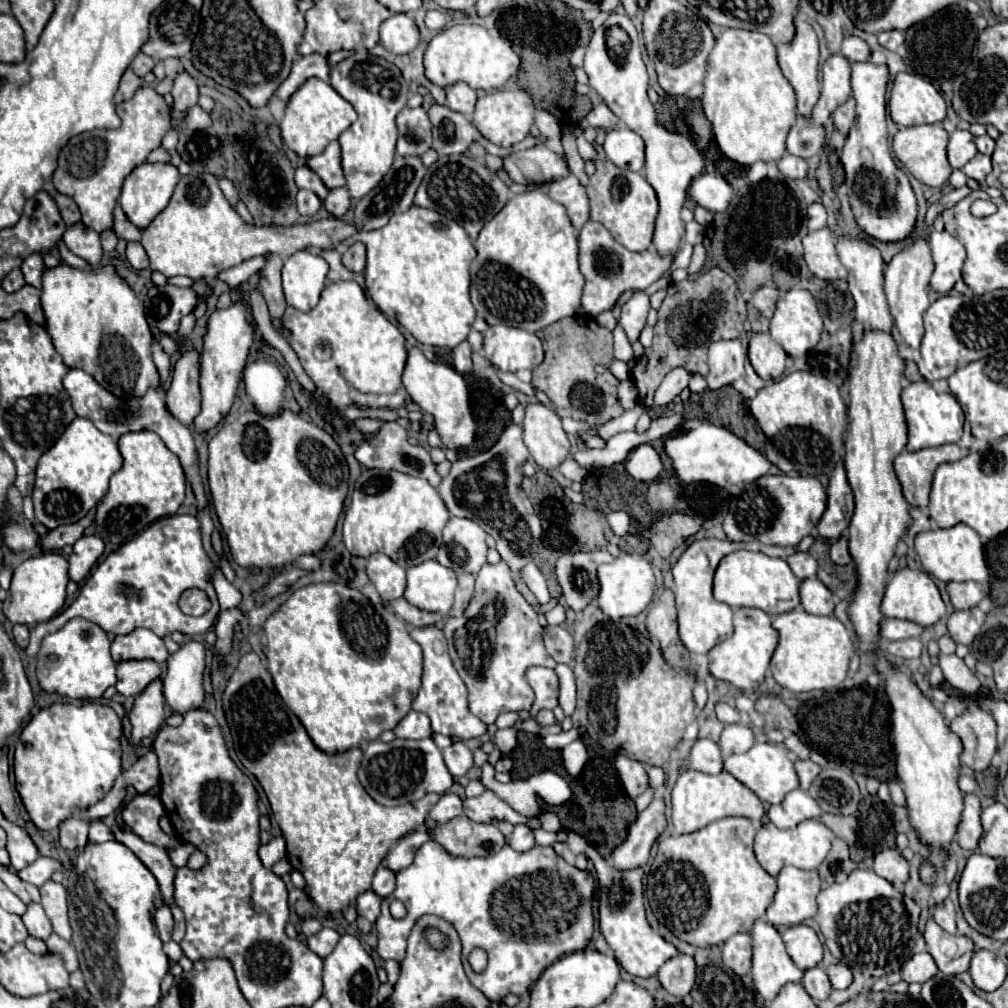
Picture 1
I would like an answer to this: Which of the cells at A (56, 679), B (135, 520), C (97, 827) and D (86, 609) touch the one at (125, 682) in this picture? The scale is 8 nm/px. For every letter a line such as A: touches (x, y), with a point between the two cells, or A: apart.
A: touches (116, 674)
B: apart
C: apart
D: apart

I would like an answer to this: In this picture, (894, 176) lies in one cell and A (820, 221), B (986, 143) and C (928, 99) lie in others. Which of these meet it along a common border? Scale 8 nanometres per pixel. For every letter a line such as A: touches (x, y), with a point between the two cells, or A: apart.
A: apart
B: apart
C: touches (886, 101)

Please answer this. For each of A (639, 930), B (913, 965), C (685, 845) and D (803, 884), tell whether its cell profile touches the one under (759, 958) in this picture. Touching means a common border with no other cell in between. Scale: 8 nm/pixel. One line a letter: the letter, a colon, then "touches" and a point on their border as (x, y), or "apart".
A: apart
B: apart
C: touches (754, 922)
D: touches (768, 921)

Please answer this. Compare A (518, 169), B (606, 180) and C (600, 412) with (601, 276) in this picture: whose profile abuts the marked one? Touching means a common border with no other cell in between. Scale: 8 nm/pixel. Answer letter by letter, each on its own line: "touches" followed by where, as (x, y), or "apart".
A: apart
B: touches (616, 239)
C: touches (589, 315)

